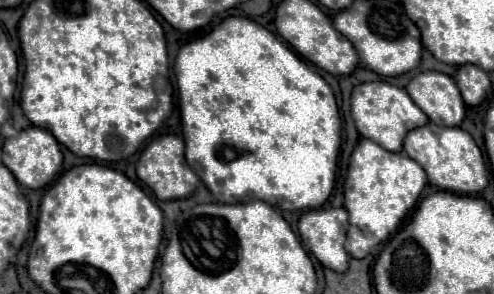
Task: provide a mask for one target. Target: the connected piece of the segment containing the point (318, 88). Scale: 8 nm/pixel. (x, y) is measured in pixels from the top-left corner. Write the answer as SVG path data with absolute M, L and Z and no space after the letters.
M229 16L216 24L209 32L185 46L181 46L175 60L175 78L179 86L179 106L181 106L182 138L185 140L185 156L193 172L203 180L211 190L217 202L234 204L244 198L263 200L281 210L301 210L301 208L319 208L334 190L335 172L338 169L339 144L341 144L341 117L337 100L325 78L301 60L280 38L271 34L267 28L245 16Z

